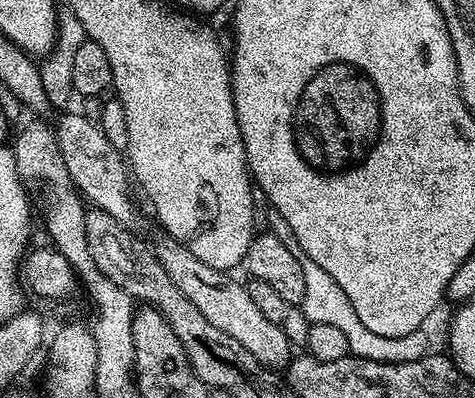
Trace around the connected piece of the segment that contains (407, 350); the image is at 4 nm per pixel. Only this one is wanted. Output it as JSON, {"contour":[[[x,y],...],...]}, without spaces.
{"contour":[[[303,261],[303,275],[305,275],[305,295],[300,307],[306,315],[306,319],[315,324],[331,324],[341,329],[349,340],[350,352],[356,358],[369,360],[381,360],[387,363],[408,363],[411,360],[422,359],[430,352],[429,337],[426,330],[419,328],[413,333],[407,333],[403,337],[383,337],[365,327],[359,315],[357,315],[352,302],[341,289],[341,285],[330,277],[316,262]]]}

